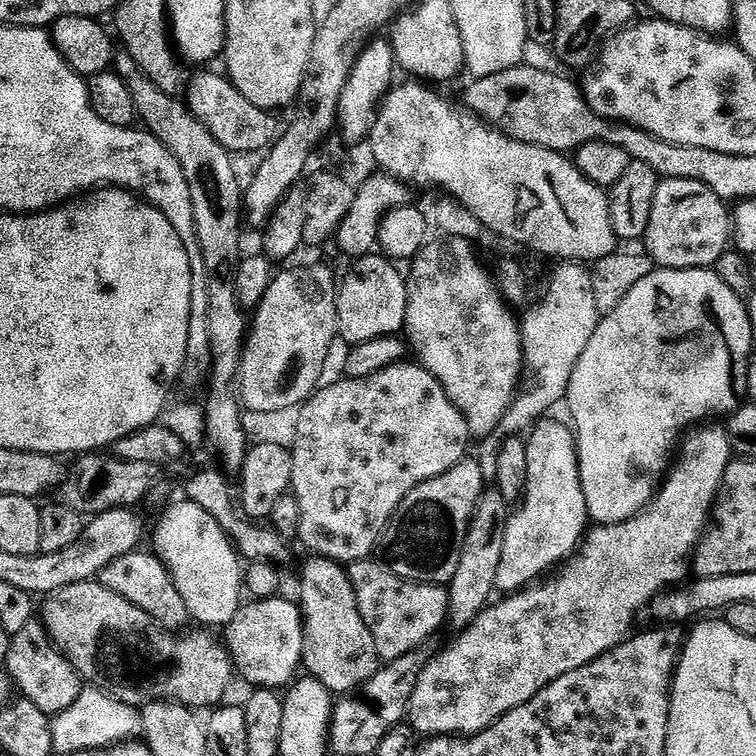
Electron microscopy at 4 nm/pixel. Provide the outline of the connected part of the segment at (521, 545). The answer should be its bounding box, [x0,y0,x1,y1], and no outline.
[496,423,590,594]

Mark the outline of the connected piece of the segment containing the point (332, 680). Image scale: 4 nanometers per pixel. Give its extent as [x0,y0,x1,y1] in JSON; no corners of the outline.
[298,554,380,694]

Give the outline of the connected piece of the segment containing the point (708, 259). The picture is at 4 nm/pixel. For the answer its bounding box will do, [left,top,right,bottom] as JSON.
[647,179,734,268]

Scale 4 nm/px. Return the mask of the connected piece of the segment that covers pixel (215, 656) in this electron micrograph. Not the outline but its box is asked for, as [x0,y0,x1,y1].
[43,582,234,710]

